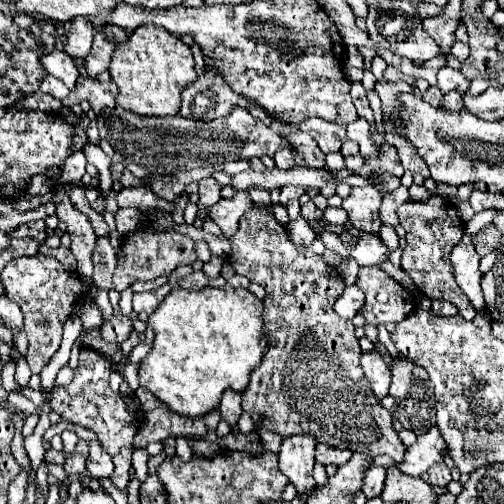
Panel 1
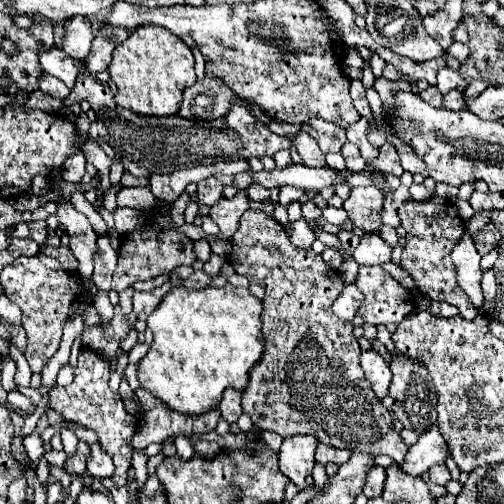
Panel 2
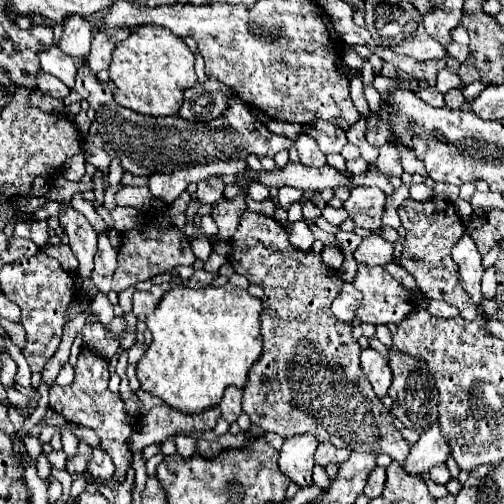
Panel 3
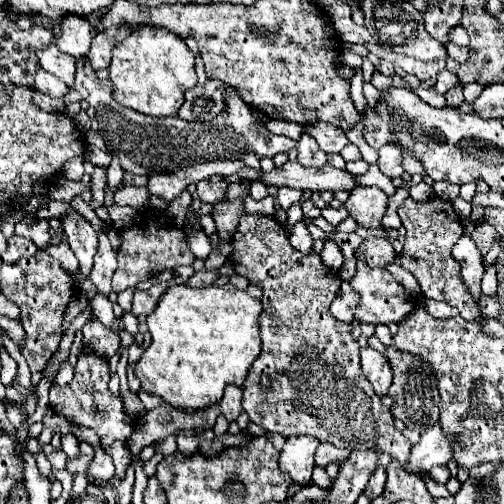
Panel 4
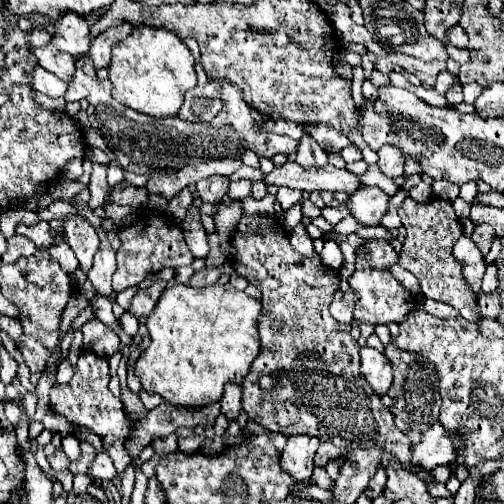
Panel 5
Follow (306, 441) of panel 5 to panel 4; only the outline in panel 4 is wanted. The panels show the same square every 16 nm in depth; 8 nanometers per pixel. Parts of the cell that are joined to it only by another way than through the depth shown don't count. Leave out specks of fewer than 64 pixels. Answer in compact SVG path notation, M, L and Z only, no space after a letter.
M312 436L286 438L286 444L280 450L280 470L288 474L296 484L310 486L312 468L314 468L314 452L318 444L320 442Z

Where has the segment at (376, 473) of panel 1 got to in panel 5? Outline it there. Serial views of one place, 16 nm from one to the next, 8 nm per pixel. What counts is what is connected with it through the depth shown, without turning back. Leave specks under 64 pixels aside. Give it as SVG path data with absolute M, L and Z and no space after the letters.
M380 466L380 468L376 470L376 474L372 476L372 480L368 482L364 494L366 494L370 500L372 500L372 498L378 498L378 496L382 494L382 490L384 490L384 484L386 484L386 470Z

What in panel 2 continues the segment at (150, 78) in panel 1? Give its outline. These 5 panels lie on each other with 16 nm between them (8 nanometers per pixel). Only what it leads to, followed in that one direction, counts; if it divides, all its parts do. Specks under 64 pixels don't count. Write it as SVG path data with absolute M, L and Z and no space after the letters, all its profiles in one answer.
M138 26L122 44L116 46L110 62L110 78L118 86L116 102L140 116L178 114L182 90L196 82L192 50L172 32L160 26Z

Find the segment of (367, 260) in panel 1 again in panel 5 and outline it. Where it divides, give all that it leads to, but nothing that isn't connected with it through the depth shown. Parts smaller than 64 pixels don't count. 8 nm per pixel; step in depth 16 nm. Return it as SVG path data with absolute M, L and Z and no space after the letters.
M370 238L370 240L364 240L362 244L366 250L368 250L368 260L374 268L388 268L392 264L398 262L398 254L394 252L392 244L384 238Z

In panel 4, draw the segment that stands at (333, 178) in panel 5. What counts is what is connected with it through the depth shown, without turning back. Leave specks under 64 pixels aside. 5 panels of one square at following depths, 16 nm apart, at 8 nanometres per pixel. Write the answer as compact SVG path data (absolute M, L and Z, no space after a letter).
M288 162L284 168L274 168L272 172L262 172L260 174L260 182L266 184L266 186L290 186L290 188L298 188L302 192L322 192L322 190L340 190L340 188L346 188L348 192L352 188L356 188L354 184L354 174L346 172L346 170L338 170L330 164L322 166L322 168L306 168L302 164L296 164L296 162Z

